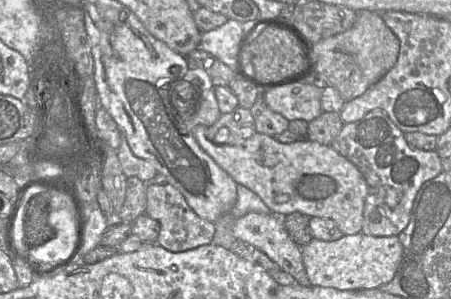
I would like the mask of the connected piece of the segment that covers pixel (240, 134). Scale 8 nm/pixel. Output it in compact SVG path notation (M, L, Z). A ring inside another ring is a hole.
M238 106L208 127L206 137L215 144L238 145L256 132L255 120L249 109Z

